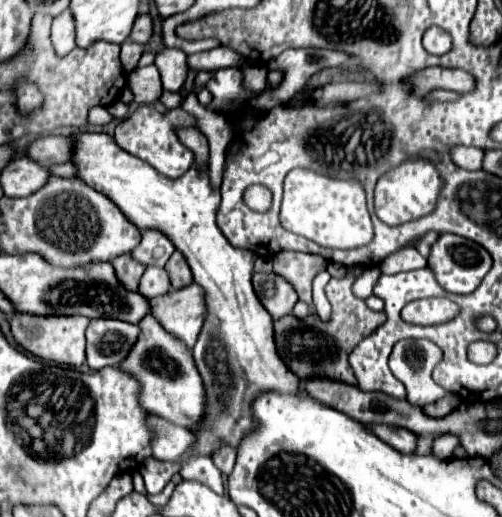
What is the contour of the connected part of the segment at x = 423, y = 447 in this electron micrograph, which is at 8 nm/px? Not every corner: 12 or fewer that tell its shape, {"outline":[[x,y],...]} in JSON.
{"outline":[[420,436],[416,444],[418,456],[434,456],[432,444],[434,438],[428,436]]}

